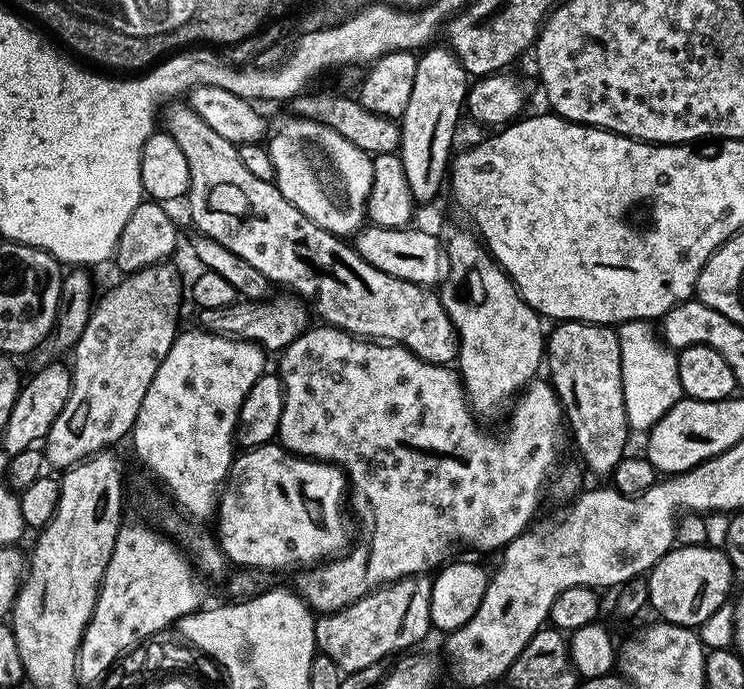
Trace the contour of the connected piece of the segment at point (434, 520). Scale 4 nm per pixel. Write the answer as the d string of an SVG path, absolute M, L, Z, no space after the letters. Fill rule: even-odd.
M309 327L308 331L303 332L297 340L290 342L288 348L279 353L280 368L278 368L278 375L284 388L284 405L282 406L278 440L283 447L290 452L295 452L297 456L306 456L321 462L331 462L342 469L346 477L346 488L350 493L351 511L353 508L364 519L360 524L361 530L364 531L364 537L356 544L357 550L364 553L359 556L358 553L349 551L339 558L333 558L323 564L309 567L297 575L300 577L297 578L296 584L294 583L295 591L300 593L300 597L308 603L308 607L312 609L313 613L337 612L354 602L358 602L358 598L370 594L376 588L393 584L396 580L401 580L407 576L431 573L433 570L439 569L449 559L448 551L455 544L473 544L476 548L500 550L506 543L505 538L521 536L533 523L532 515L535 514L536 507L540 504L540 491L543 488L545 491L546 481L553 469L557 467L556 443L560 440L562 409L560 399L556 397L556 392L552 389L551 383L547 379L543 380L543 378L533 380L529 387L523 389L522 395L511 407L510 415L507 417L507 420L509 419L508 429L501 436L487 436L476 425L478 423L477 417L468 407L468 397L464 394L464 383L460 381L459 371L455 367L427 364L425 360L418 358L410 349L404 348L400 344L365 340L359 336L352 336L348 332L343 332L341 328L319 327ZM484 528L488 528L488 532L492 536L484 536Z

